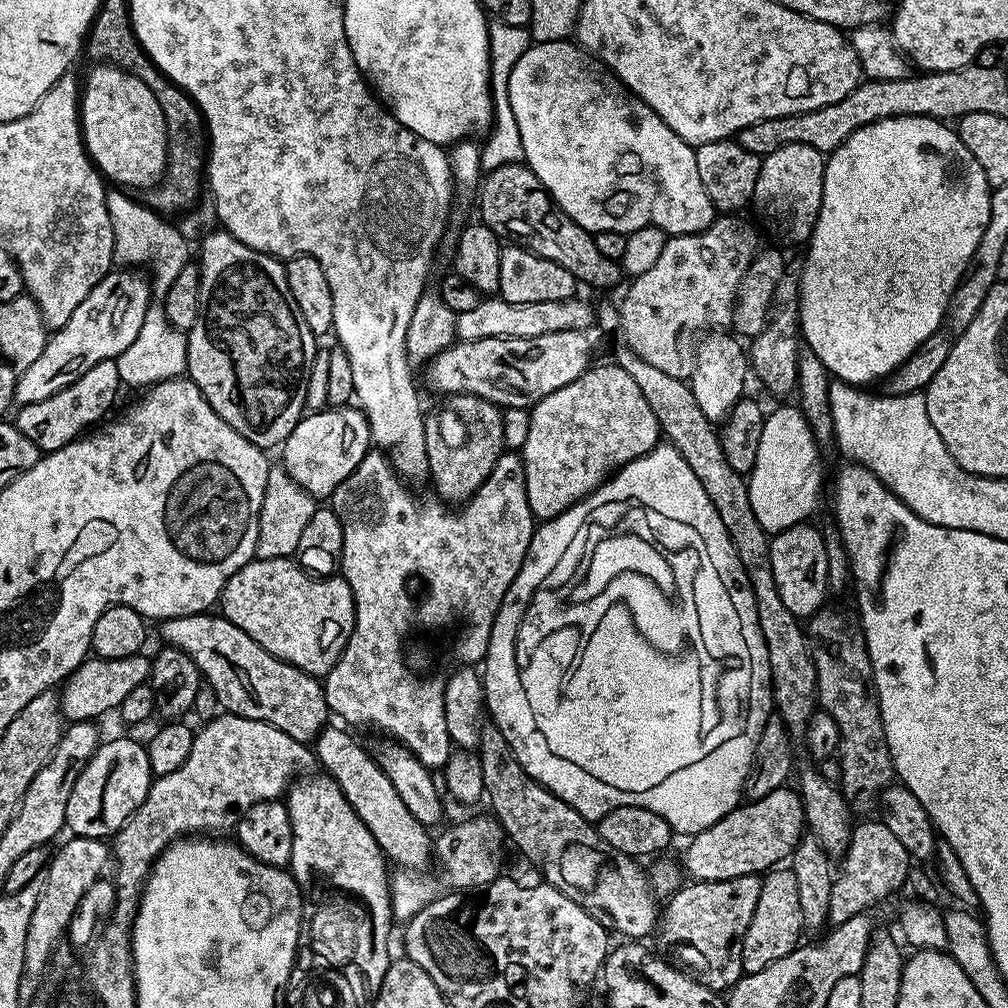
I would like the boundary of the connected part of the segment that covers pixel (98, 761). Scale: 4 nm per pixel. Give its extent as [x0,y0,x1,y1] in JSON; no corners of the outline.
[64,739,153,840]

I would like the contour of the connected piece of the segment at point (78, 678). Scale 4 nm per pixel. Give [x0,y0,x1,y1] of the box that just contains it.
[58,655,150,721]

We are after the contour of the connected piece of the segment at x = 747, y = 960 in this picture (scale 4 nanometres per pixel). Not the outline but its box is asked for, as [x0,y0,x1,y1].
[742,866,804,973]

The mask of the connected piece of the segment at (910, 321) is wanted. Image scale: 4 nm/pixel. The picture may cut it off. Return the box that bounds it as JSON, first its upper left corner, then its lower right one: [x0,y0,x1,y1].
[800,116,992,386]

